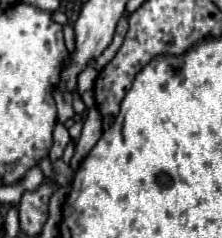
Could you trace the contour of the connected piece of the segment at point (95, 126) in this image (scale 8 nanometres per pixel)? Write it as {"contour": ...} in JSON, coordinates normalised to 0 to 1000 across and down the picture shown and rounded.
{"contour":[[[414,450],[414,458],[396,458],[396,492],[387,492],[387,508],[378,508],[360,592],[351,592],[351,609],[342,609],[342,643],[333,643],[324,676],[315,676],[315,693],[324,693],[333,710],[351,710],[360,676],[369,676],[369,668],[396,651],[396,634],[432,609],[432,592],[450,584],[450,567],[459,567],[459,483],[441,475],[432,450]]]}

